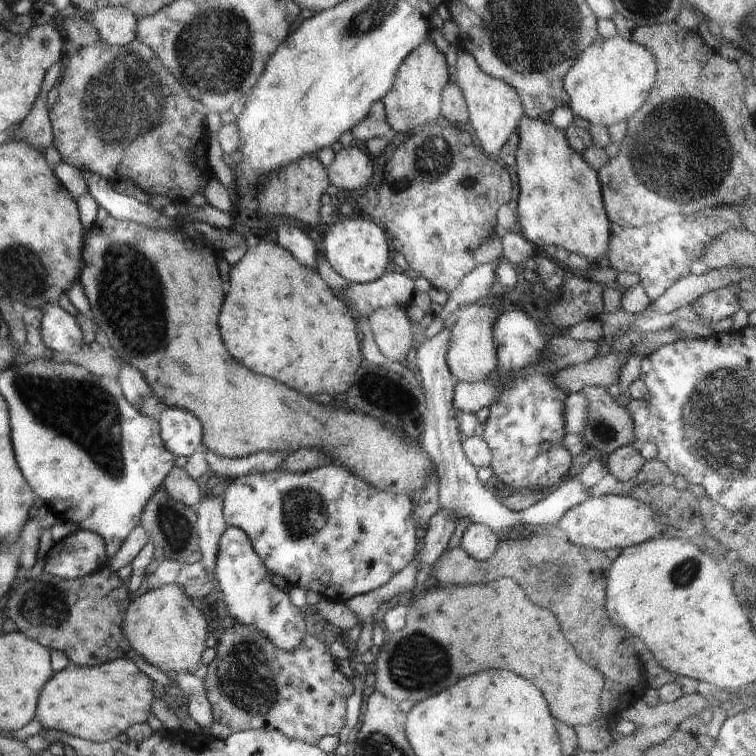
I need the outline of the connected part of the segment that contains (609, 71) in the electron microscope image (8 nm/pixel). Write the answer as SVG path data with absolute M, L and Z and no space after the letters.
M617 34L592 43L565 74L563 83L569 96L569 108L590 124L609 127L615 122L626 121L648 98L657 72L654 55L631 38Z

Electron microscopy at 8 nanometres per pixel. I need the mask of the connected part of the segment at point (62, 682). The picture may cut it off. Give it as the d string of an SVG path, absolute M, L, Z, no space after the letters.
M118 657L97 667L69 663L46 681L35 716L43 729L56 729L97 743L108 742L134 723L147 722L158 691L155 686L130 657Z

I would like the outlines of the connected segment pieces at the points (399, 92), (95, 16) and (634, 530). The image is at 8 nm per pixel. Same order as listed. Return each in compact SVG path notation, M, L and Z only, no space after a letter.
M433 36L430 40L415 48L400 65L395 76L392 88L383 96L382 101L385 106L385 117L388 121L389 128L394 132L408 132L416 126L422 126L425 122L432 122L441 116L441 94L443 88L451 82L452 72L449 71L445 57L438 51L436 44L433 42Z
M102 6L85 17L92 21L100 40L108 45L125 45L137 38L137 18L124 6Z
M628 495L589 496L576 506L566 511L566 514L553 526L564 532L570 542L589 549L624 550L626 547L646 542L662 533L661 526L665 518L656 515L653 508L645 502Z

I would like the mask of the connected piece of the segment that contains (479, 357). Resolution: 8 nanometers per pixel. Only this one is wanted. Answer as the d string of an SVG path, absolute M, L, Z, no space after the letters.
M486 301L460 308L455 324L451 326L446 360L448 368L456 381L475 383L485 381L497 372L497 352L492 336L492 327L500 311L492 308Z

